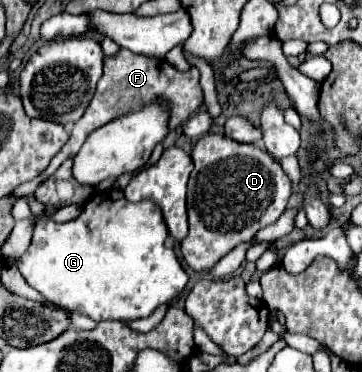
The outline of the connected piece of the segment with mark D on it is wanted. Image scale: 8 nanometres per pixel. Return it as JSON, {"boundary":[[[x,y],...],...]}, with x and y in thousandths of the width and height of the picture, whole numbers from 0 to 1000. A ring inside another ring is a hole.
{"boundary":[[[577,355],[566,371],[550,371],[533,392],[528,425],[539,452],[528,462],[517,511],[522,629],[511,645],[500,645],[500,683],[539,731],[577,731],[638,667],[649,667],[660,651],[682,651],[710,629],[710,618],[754,602],[782,575],[809,516],[809,489],[782,462],[776,441],[760,435],[727,398],[710,387],[649,382],[616,355]]]}

